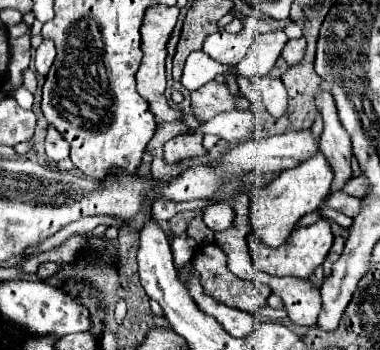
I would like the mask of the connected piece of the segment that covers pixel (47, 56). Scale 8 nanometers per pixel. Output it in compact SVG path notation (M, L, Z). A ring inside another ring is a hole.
M44 40L38 48L36 48L36 56L34 56L34 68L38 74L46 76L52 62L54 62L54 56L56 56L56 50L54 50L54 42L50 40ZM40 62L40 64L38 64Z

